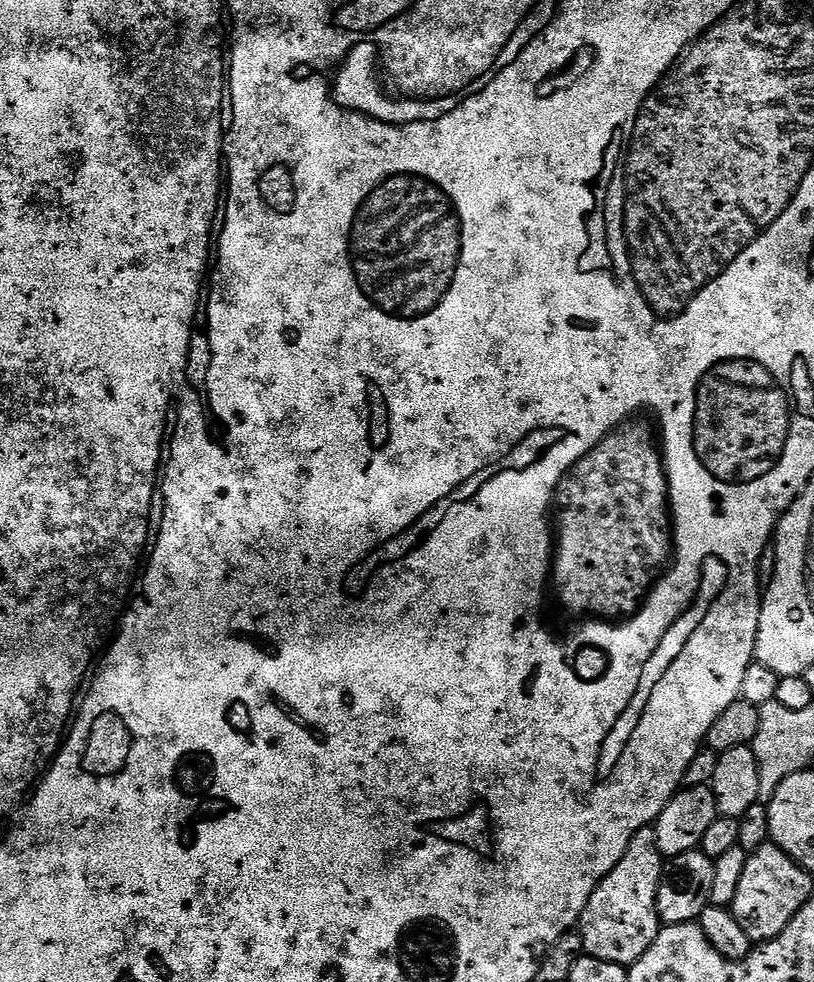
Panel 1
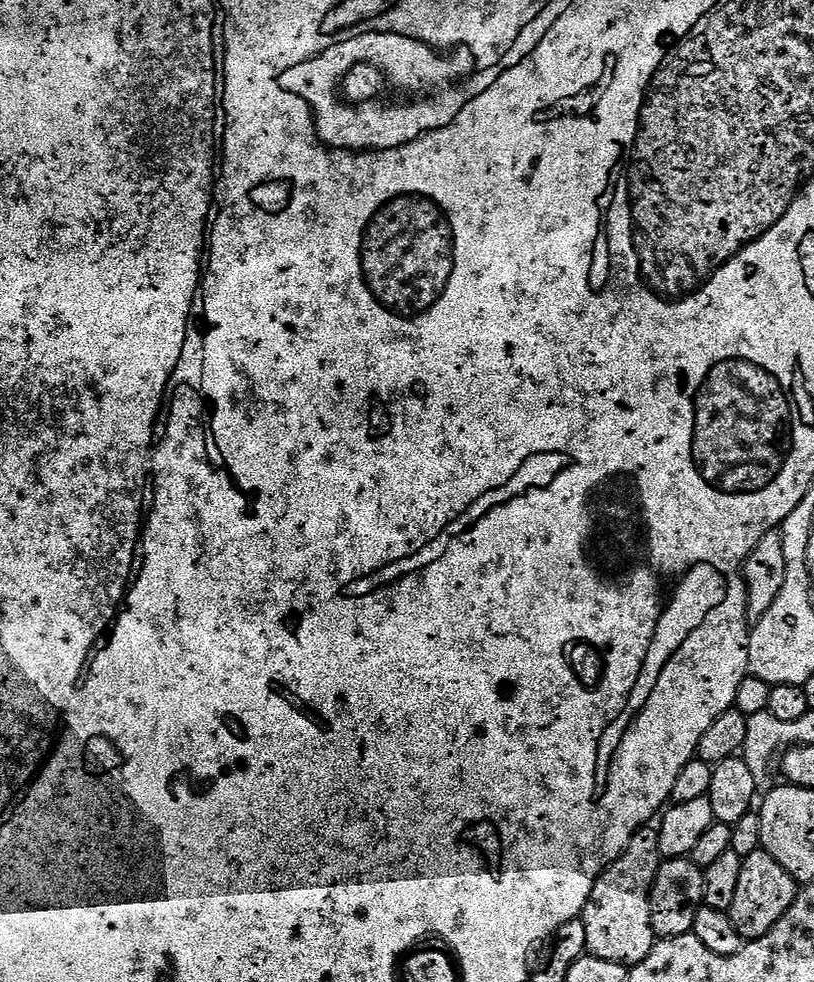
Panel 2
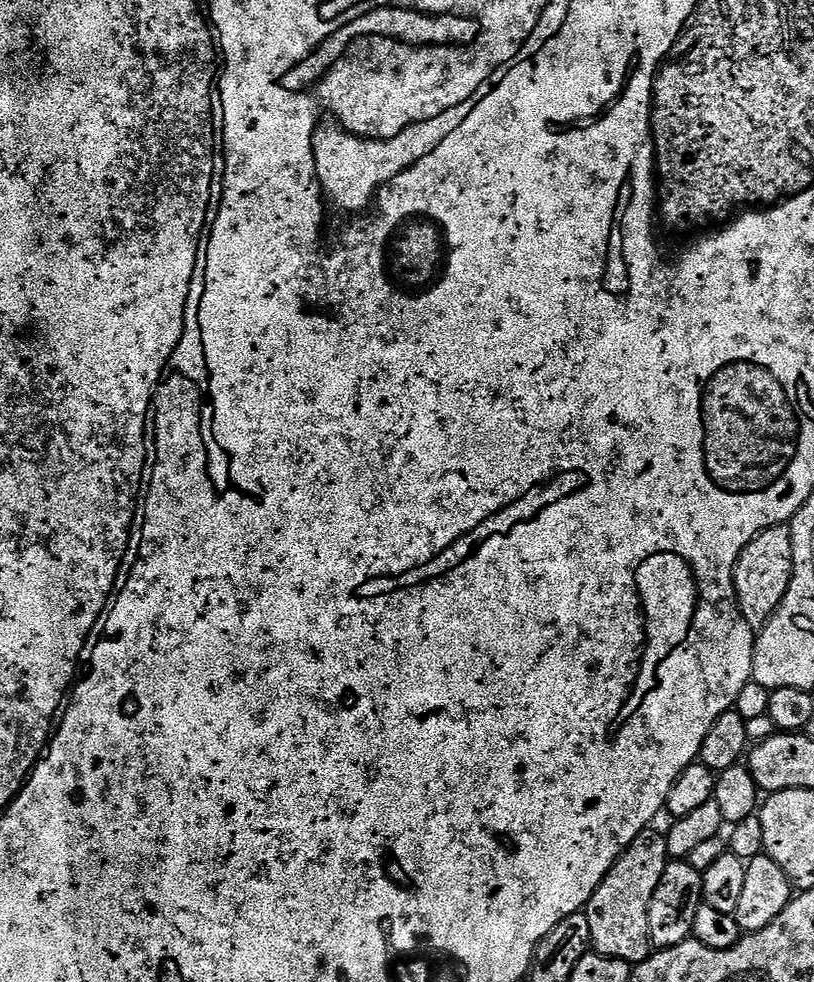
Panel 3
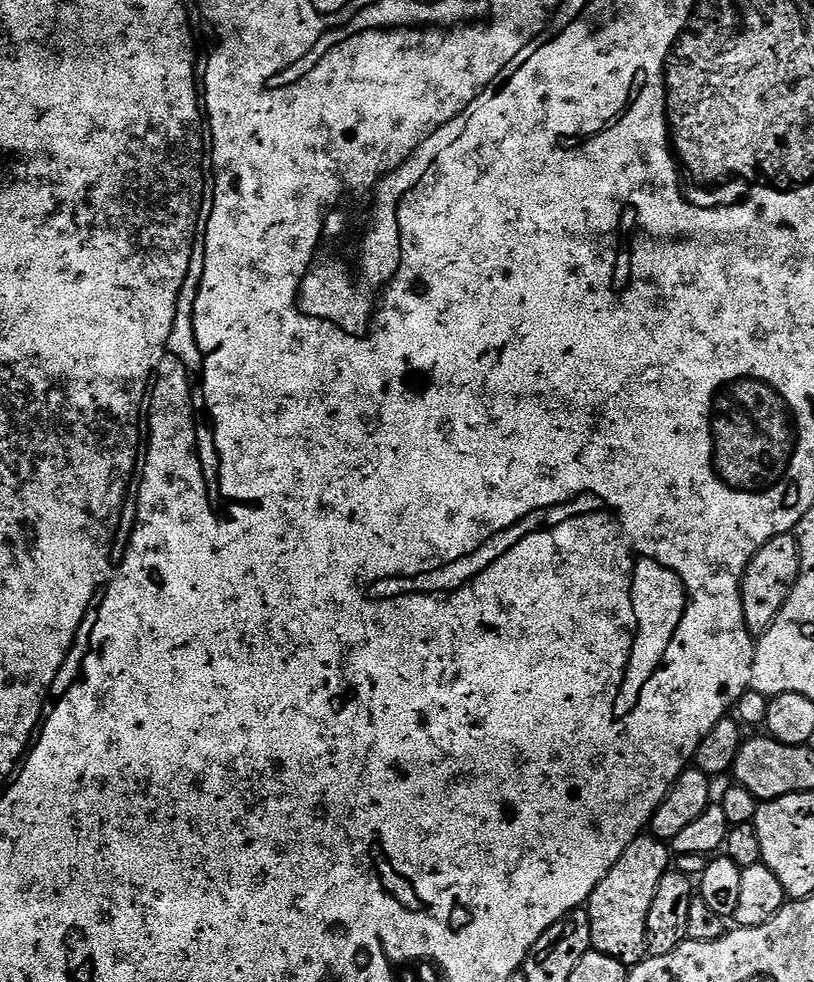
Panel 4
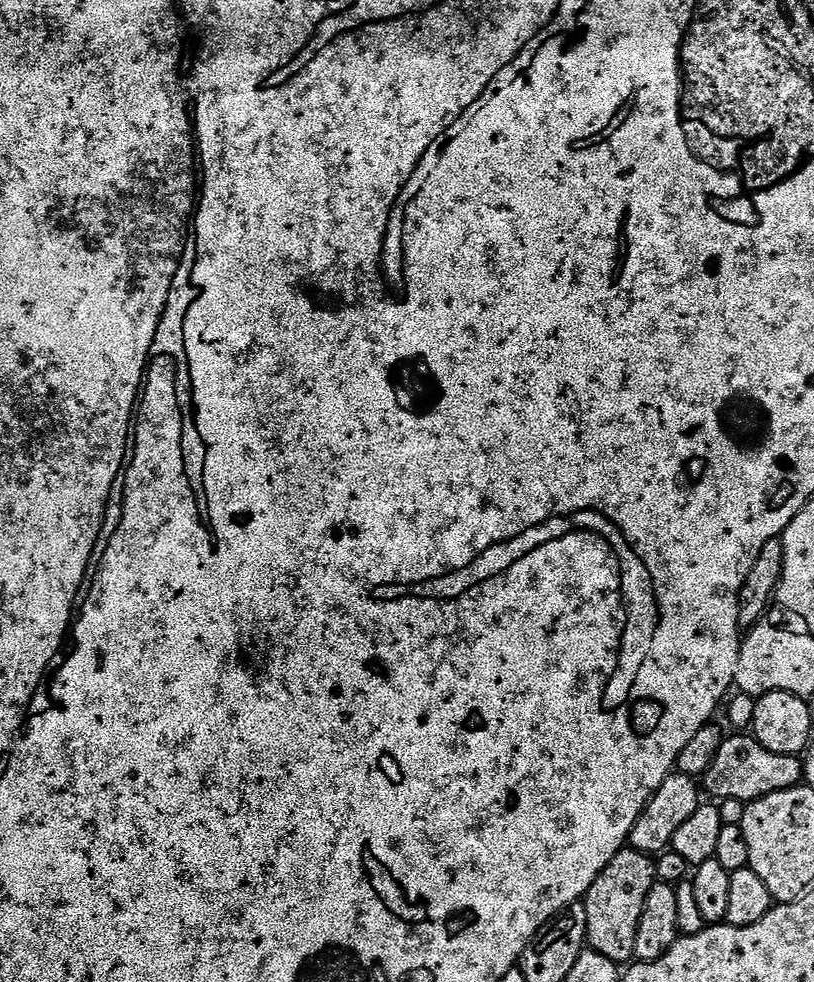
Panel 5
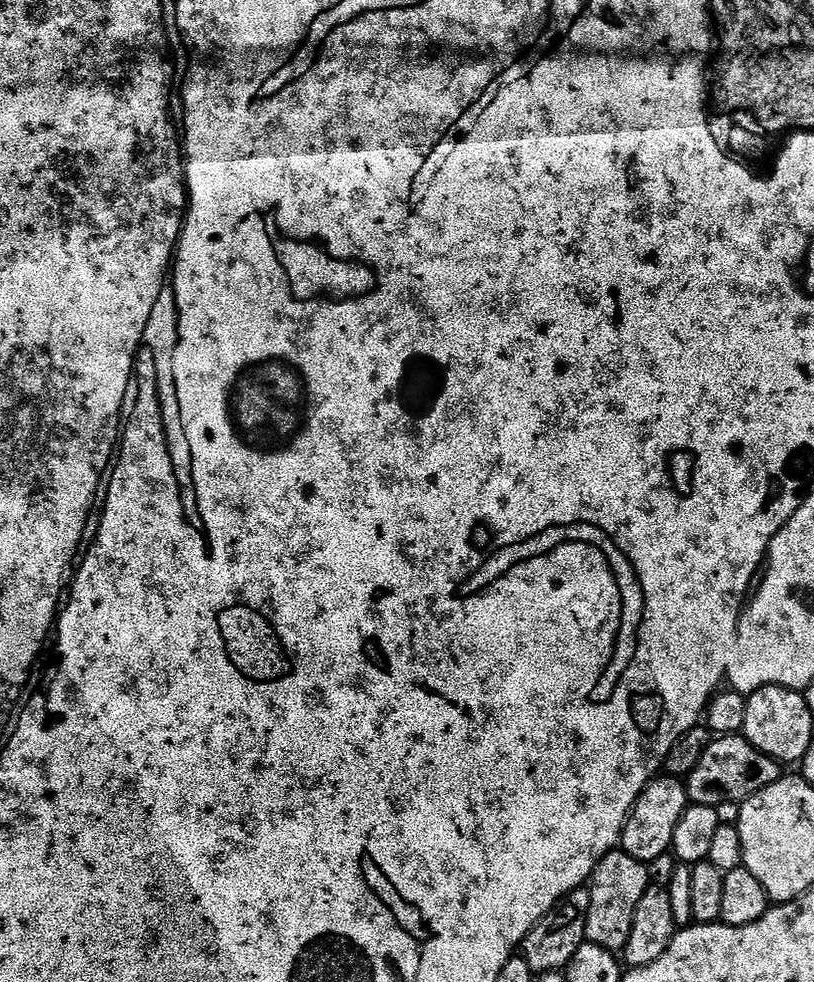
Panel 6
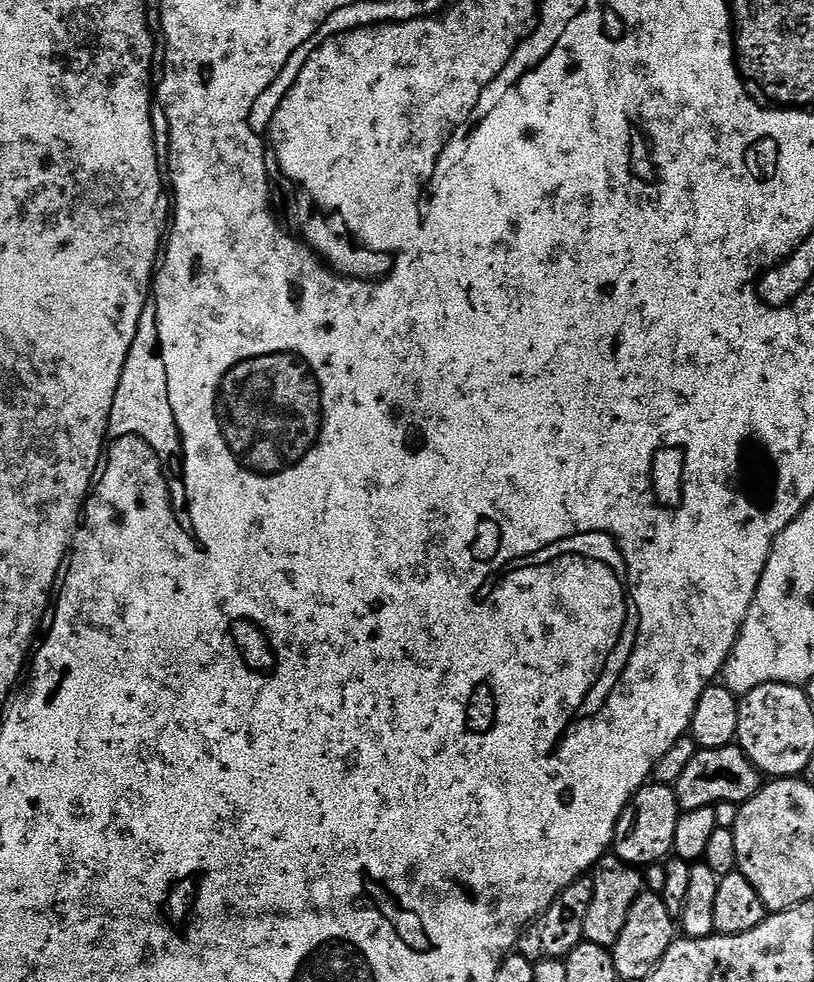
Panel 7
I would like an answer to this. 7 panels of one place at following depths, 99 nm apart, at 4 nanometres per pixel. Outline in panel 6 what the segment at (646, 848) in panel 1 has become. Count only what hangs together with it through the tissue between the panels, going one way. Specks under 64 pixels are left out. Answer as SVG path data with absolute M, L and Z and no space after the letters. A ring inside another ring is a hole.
M622 850L606 854L592 871L588 893L590 894L590 914L586 918L586 940L597 944L613 954L623 953L626 942L630 942L630 930L634 926L634 910L642 902L642 894L650 887L649 865L638 858L630 858Z

